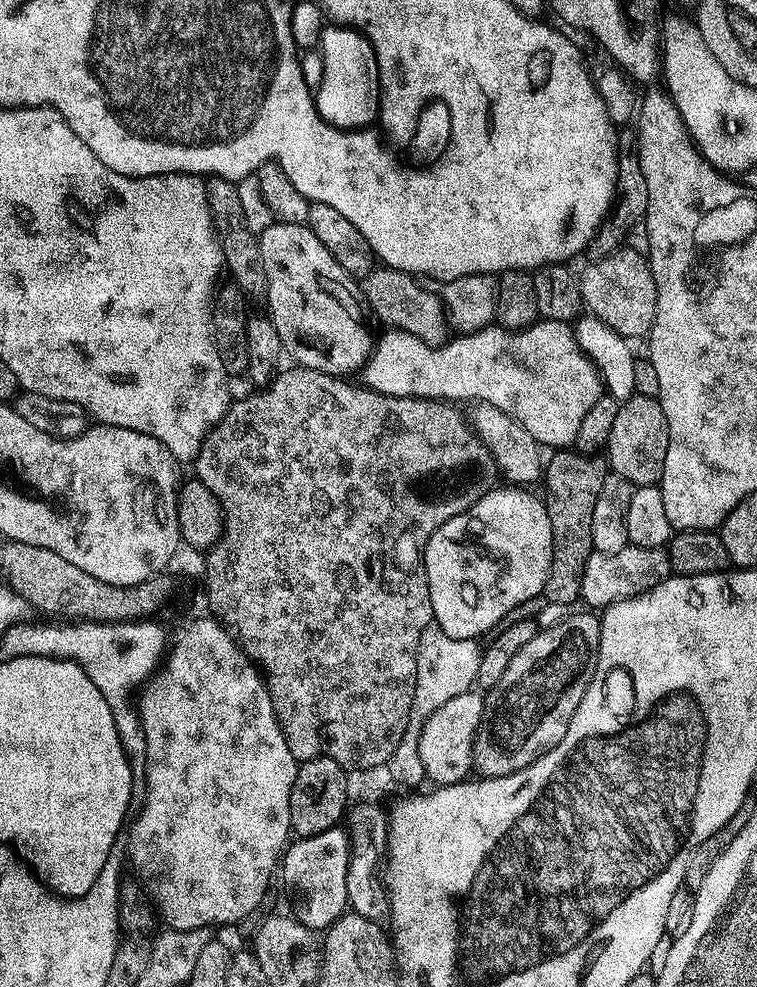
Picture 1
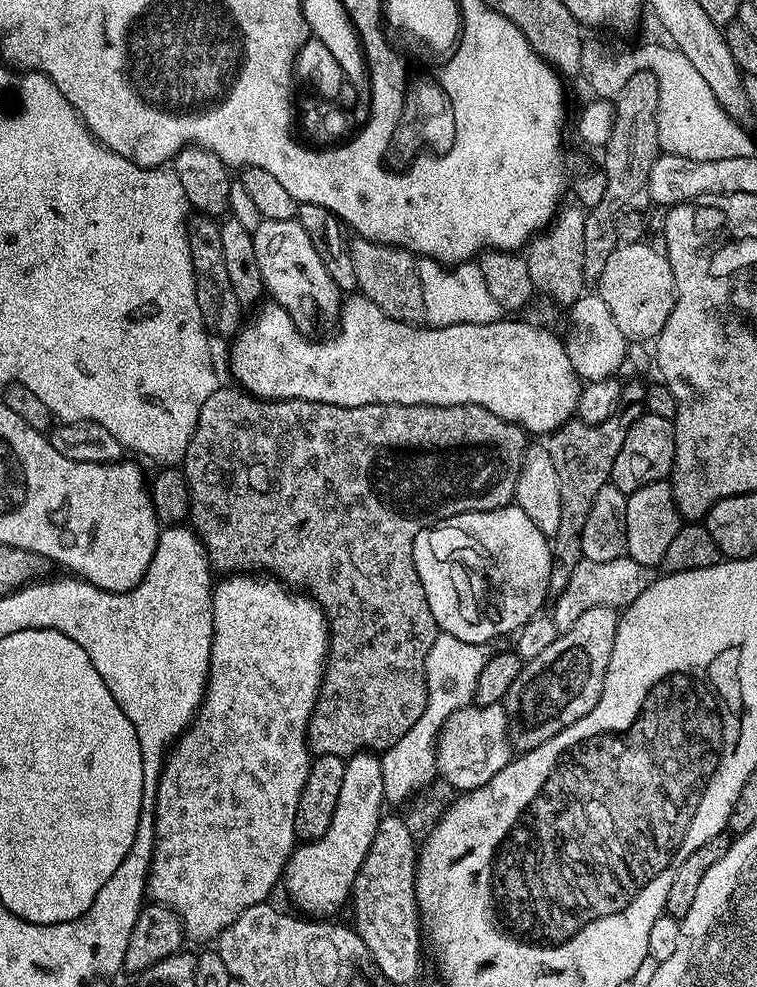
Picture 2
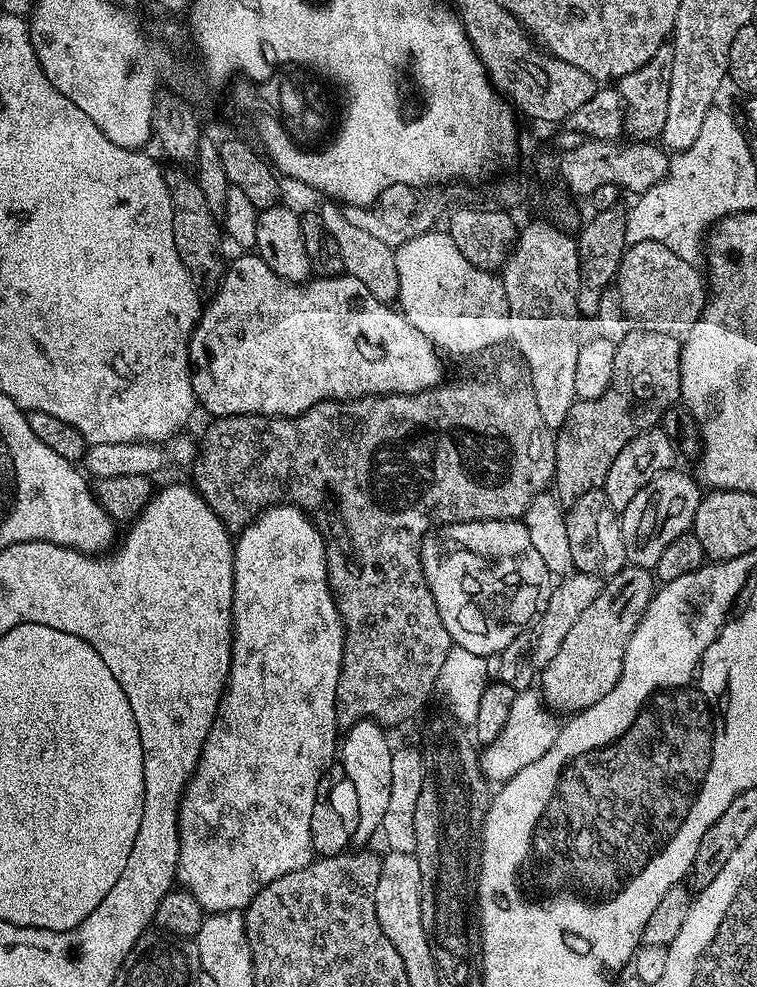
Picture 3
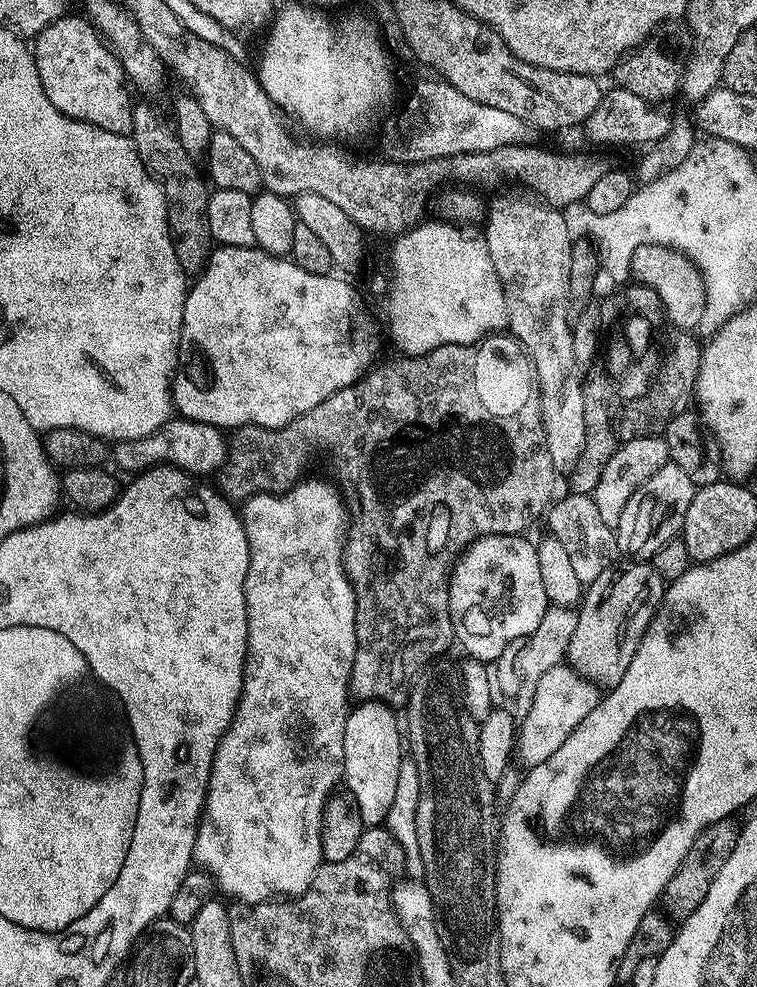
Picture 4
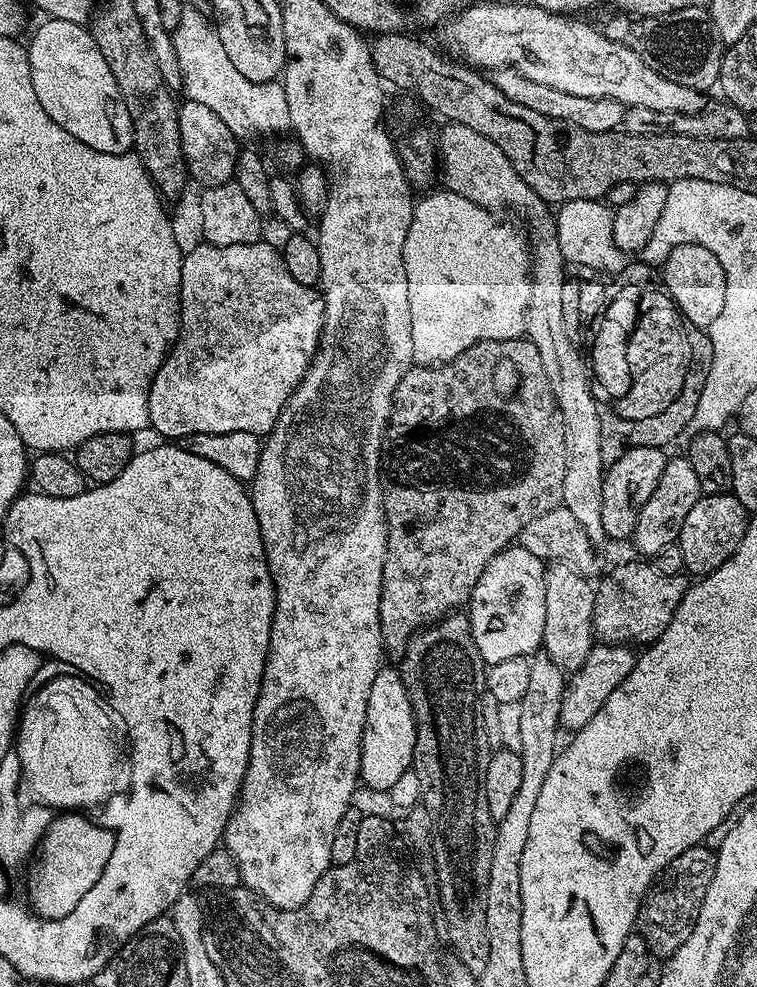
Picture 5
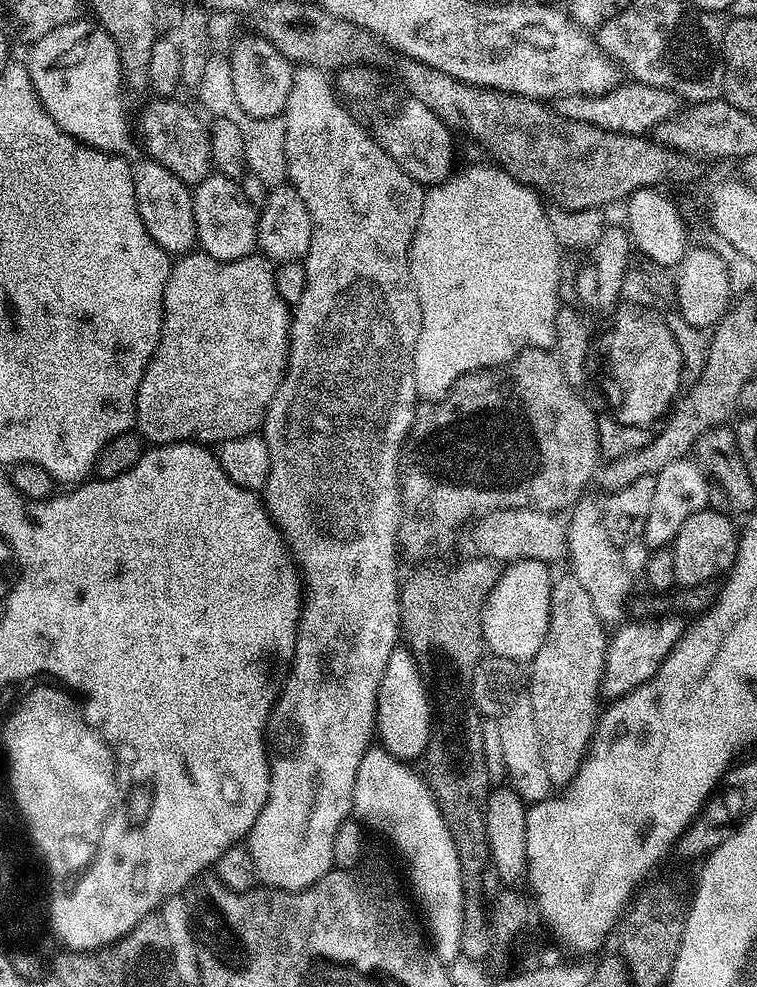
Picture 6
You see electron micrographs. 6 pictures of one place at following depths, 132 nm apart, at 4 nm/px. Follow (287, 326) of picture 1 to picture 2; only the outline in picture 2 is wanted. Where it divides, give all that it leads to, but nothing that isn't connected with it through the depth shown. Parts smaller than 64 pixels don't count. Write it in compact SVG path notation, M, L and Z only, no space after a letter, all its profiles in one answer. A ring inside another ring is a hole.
M261 219L258 227L252 231L252 237L258 270L262 270L264 291L286 310L286 314L290 314L296 329L305 334L311 333L312 316L335 325L340 319L342 307L340 287L334 278L330 278L330 270L326 270L322 258L318 258L318 250L314 250L314 242L310 242L310 234L302 230L299 219Z

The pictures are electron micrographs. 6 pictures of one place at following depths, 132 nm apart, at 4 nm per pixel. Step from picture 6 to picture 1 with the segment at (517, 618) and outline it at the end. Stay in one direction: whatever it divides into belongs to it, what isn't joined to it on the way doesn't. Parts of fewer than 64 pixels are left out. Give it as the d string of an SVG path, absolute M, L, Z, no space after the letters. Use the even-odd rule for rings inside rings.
M520 486L493 488L490 494L474 502L470 510L438 526L424 547L424 565L435 623L450 634L450 638L476 640L483 632L491 633L503 616L511 617L515 608L543 593L551 561L552 531L543 499Z

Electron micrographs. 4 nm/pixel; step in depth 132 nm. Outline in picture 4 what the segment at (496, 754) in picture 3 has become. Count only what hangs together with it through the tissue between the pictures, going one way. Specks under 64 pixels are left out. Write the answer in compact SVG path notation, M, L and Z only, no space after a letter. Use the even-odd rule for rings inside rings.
M567 662L552 666L546 674L542 674L542 678L536 683L536 694L532 699L532 705L526 710L523 715L525 718L524 720L522 718L522 723L518 728L518 740L522 745L522 752L524 748L525 765L531 766L538 762L546 762L546 758L550 758L550 754L554 754L554 750L558 750L558 746L562 746L562 742L566 742L566 738L570 738L572 731L590 714L590 710L594 710L594 706L598 706L598 702L602 698L602 692L599 690L601 691L589 677L577 671Z

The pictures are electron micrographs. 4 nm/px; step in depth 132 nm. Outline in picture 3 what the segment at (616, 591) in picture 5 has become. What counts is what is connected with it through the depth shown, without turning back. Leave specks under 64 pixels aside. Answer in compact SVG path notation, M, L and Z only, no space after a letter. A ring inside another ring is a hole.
M625 566L616 576L607 577L598 598L582 610L578 622L570 626L570 634L562 638L558 654L539 673L538 691L553 713L575 714L594 706L598 698L606 698L622 674L626 646L650 606L654 591L654 576L649 569Z

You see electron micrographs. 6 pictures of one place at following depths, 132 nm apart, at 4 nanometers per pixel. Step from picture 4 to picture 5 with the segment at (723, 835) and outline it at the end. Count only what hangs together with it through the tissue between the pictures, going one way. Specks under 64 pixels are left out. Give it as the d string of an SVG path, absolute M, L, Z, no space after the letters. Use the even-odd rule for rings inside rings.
M697 842L693 848L682 848L673 856L669 864L664 865L663 872L657 875L648 893L642 898L640 911L634 920L634 928L652 951L653 957L667 958L675 954L678 946L690 938L694 926L698 922L698 914L702 910L702 902L706 898L706 890L710 890L710 882L714 882L716 854L710 847L703 848Z

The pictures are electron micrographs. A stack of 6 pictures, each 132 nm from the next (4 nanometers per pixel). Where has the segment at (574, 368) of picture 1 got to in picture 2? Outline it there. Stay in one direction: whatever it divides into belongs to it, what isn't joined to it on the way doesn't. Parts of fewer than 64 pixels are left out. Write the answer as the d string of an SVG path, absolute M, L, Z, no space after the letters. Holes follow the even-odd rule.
M352 294L343 301L340 310L340 319L336 333L329 340L308 340L305 333L298 331L290 314L282 306L275 302L264 302L259 305L256 317L245 323L235 336L231 337L232 349L228 352L228 364L232 367L232 376L237 385L251 396L259 396L262 400L309 400L310 402L326 402L334 406L366 406L367 404L429 404L430 406L458 406L459 404L473 404L490 410L490 414L498 414L498 418L509 420L511 424L519 424L525 433L544 432L551 434L570 419L576 416L576 407L580 397L582 379L575 372L567 357L565 341L555 336L548 328L539 328L536 324L527 324L520 318L501 318L489 324L459 324L458 326L446 326L445 328L433 328L431 326L417 326L407 324L401 320L395 320L386 315L370 298L359 294Z

